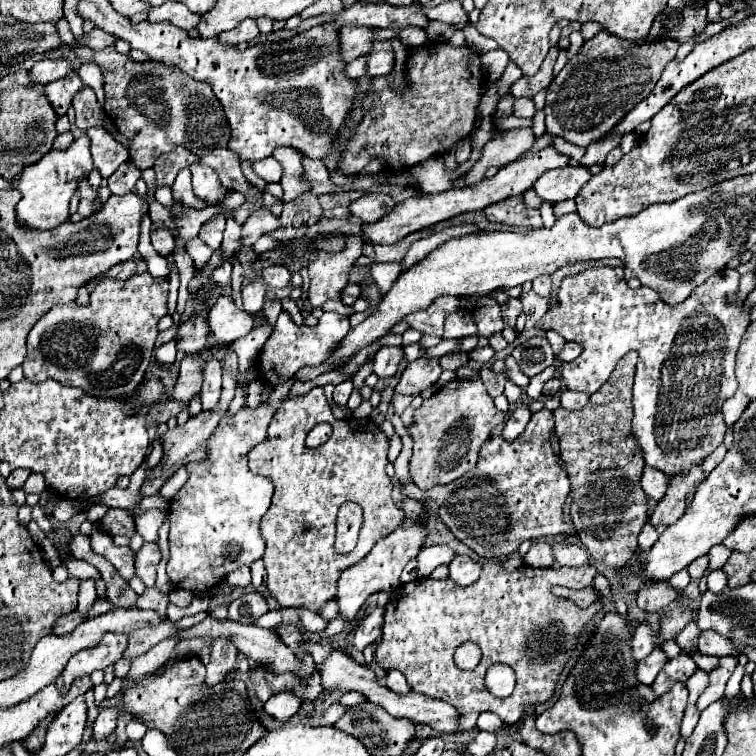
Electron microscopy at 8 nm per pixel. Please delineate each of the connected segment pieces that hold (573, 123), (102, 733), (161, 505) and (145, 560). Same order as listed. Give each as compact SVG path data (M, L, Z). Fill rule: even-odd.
M602 29L592 39L584 41L582 49L586 49L586 53L578 53L572 57L572 71L564 69L552 81L550 91L546 95L546 107L544 107L546 131L550 135L564 137L568 143L580 145L580 147L588 147L590 143L598 141L600 137L604 137L604 133L610 133L628 111L632 111L644 97L648 97L648 93L658 83L668 61L672 61L676 57L678 47L680 47L680 43L676 39L644 37L640 41L626 41L626 39L620 39L612 33L608 33L606 29Z
M104 709L100 711L96 723L94 723L94 741L104 741L108 735L116 731L116 719L118 719L118 709Z
M156 493L156 495L144 497L139 504L139 508L142 510L162 509L162 511L168 511L168 505L170 505L170 501L164 499L164 497L160 497L160 493Z
M144 543L144 547L136 555L136 575L146 583L146 587L154 587L156 583L156 567L162 555L156 543Z

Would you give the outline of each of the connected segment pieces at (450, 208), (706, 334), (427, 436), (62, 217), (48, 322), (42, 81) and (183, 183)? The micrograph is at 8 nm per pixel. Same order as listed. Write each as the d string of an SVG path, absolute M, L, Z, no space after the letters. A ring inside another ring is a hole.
M552 145L544 147L542 151L538 153L532 153L532 155L526 155L526 157L520 157L516 161L512 161L512 165L504 165L494 177L490 179L482 179L480 183L476 185L470 185L470 187L462 187L462 189L450 189L446 193L436 193L436 195L416 195L416 197L410 197L402 203L398 203L392 213L384 215L382 219L378 219L376 223L364 223L362 225L362 235L366 235L366 239L374 245L394 245L396 241L400 241L402 237L414 233L414 231L422 231L426 227L432 227L440 221L446 221L446 219L452 219L460 213L468 213L468 211L478 211L478 209L486 209L488 205L496 203L496 201L502 201L502 199L508 199L512 195L522 195L524 191L532 189L534 183L538 181L538 177L550 169L560 169L560 167L568 167L570 165L570 157L560 153L558 149L554 149Z
M596 263L578 275L564 277L556 299L550 303L548 313L536 323L536 329L556 331L567 341L582 343L582 353L570 361L560 363L558 371L562 381L572 391L596 393L610 377L612 367L622 359L622 353L636 349L640 359L638 365L644 367L644 399L636 399L638 415L632 421L632 433L642 447L646 463L664 471L668 477L690 471L692 465L704 463L704 459L724 441L724 421L720 417L720 405L724 399L732 397L736 391L734 359L740 339L750 325L750 315L736 305L736 291L740 283L740 273L734 269L720 269L680 305L668 305L650 287L632 289L626 279L618 279L614 269Z
M452 381L436 395L426 399L420 409L414 411L412 427L408 427L413 443L410 473L420 489L446 485L470 469L478 461L480 445L492 435L498 423L506 421L506 413L494 407L492 397L486 393L482 381Z
M82 133L68 149L50 151L36 165L24 169L24 173L16 179L14 187L22 193L20 203L16 205L18 221L28 229L52 229L70 219L70 199L80 183L80 179L88 177L92 171L92 155L90 155L90 137Z
M150 273L132 275L126 281L100 279L94 293L90 295L90 305L80 307L76 303L56 305L48 315L44 315L28 335L28 355L22 363L24 377L32 383L42 383L46 379L60 381L68 387L78 387L94 397L126 399L136 393L144 383L146 369L152 361L152 349L158 337L158 321L168 313L168 281L154 279Z
M44 59L44 61L38 61L30 69L30 77L32 77L32 83L36 83L36 85L48 85L52 81L58 81L58 79L66 77L70 71L72 69L70 69L68 61L50 61L50 59Z
M188 168L182 169L172 185L172 195L174 195L174 201L180 201L188 207L194 207L194 209L202 209L204 203L198 201L198 197L192 193L192 179L191 172Z

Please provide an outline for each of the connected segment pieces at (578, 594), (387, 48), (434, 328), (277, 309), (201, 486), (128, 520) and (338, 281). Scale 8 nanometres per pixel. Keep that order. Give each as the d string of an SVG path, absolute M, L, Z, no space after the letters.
M556 587L554 591L558 597L566 597L566 599L572 599L578 607L588 607L592 605L596 599L598 599L598 593L594 589L582 589L582 591L574 591L574 589L568 589L568 587Z
M376 41L372 51L368 53L368 75L388 75L394 69L394 49L390 41Z
M442 297L442 299L436 299L436 303L432 303L426 311L412 313L404 321L408 321L410 327L420 331L422 335L442 337L442 333L444 333L444 319L446 319L448 313L460 309L458 303L460 303L460 299L456 299L456 297Z
M265 300L263 306L263 313L268 321L272 324L272 331L274 330L275 323L277 321L278 315L282 312L282 306L278 300Z
M290 379L280 387L274 387L270 401L258 409L244 407L236 415L226 413L208 439L208 457L186 465L190 479L170 505L168 577L174 587L206 593L216 583L220 585L234 569L252 565L262 557L264 539L260 533L260 521L270 507L274 485L268 477L254 475L248 469L246 453L264 441L268 423L292 385L294 381Z
M110 509L100 523L102 523L104 529L108 529L108 533L112 533L112 535L132 537L132 535L136 533L134 517L132 517L128 511L124 511L124 509Z
M350 235L344 251L336 255L316 251L316 259L308 265L310 303L324 303L328 299L340 297L340 291L346 287L352 265L362 255L362 247L364 247L364 241L356 235Z

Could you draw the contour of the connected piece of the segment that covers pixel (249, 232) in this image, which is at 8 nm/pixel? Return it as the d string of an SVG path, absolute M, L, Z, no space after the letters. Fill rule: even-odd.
M264 205L258 207L256 213L252 213L244 225L242 225L242 243L256 243L258 237L274 233L276 229L280 229L282 223L278 217L274 217Z

